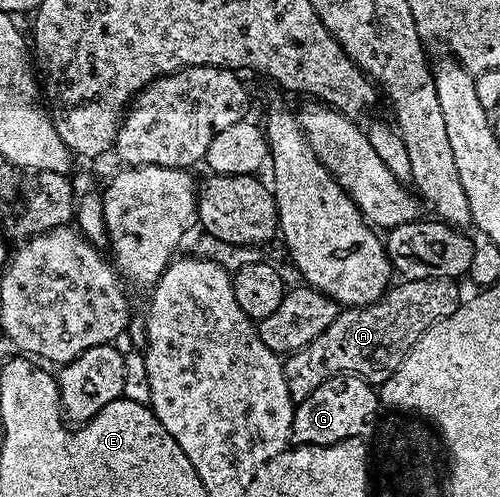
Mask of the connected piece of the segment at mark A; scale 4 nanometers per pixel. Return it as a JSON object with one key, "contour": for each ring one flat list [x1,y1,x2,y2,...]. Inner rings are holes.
{"contour":[[451,278,403,280,388,288,376,304,344,307,337,318,329,322,329,330,321,330,309,346,290,353,283,360,285,386,289,386,291,399,298,402,309,398,317,386,334,376,357,375,372,386,381,386,396,372,401,362,405,362,421,334,458,310,461,297,455,284,458,283]]}

